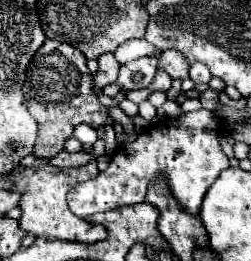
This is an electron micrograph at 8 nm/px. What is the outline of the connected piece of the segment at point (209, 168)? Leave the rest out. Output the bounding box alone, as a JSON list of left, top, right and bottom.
[68,109,230,219]

